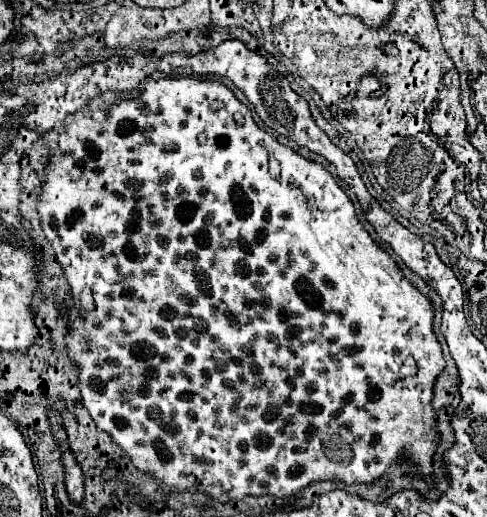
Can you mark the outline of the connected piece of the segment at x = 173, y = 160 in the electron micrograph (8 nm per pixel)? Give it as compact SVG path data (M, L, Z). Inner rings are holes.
M147 78L143 82L143 88L139 96L131 100L119 100L117 104L103 104L93 114L83 114L71 118L65 126L65 130L59 134L59 140L55 146L51 146L51 156L45 166L45 180L37 188L37 210L41 216L41 228L45 232L45 238L49 240L57 262L61 264L67 282L71 287L71 298L73 305L69 308L69 324L67 324L67 334L65 334L65 344L69 350L69 360L79 372L79 390L83 398L83 406L89 410L95 426L99 430L105 430L113 442L121 446L125 454L129 454L133 466L145 474L149 474L153 480L159 482L161 490L165 492L185 492L185 490L199 490L199 492L209 492L211 486L219 486L227 498L231 500L241 500L245 496L275 496L275 498L291 498L303 488L307 488L313 482L323 482L323 480L341 480L345 484L375 484L381 480L387 472L397 468L397 462L409 460L411 468L405 470L405 476L421 476L429 488L435 486L433 480L433 456L437 450L437 444L441 442L441 434L437 430L437 414L431 406L433 400L433 386L437 382L437 376L445 368L445 358L441 352L441 344L433 332L433 302L429 296L419 292L401 272L397 262L369 236L369 232L363 228L355 214L355 206L347 192L337 184L337 180L327 172L325 166L321 166L315 160L299 156L293 148L277 142L267 130L261 130L253 114L247 106L243 106L237 96L219 80L197 80L197 78ZM413 358L413 368L403 368L405 362Z

